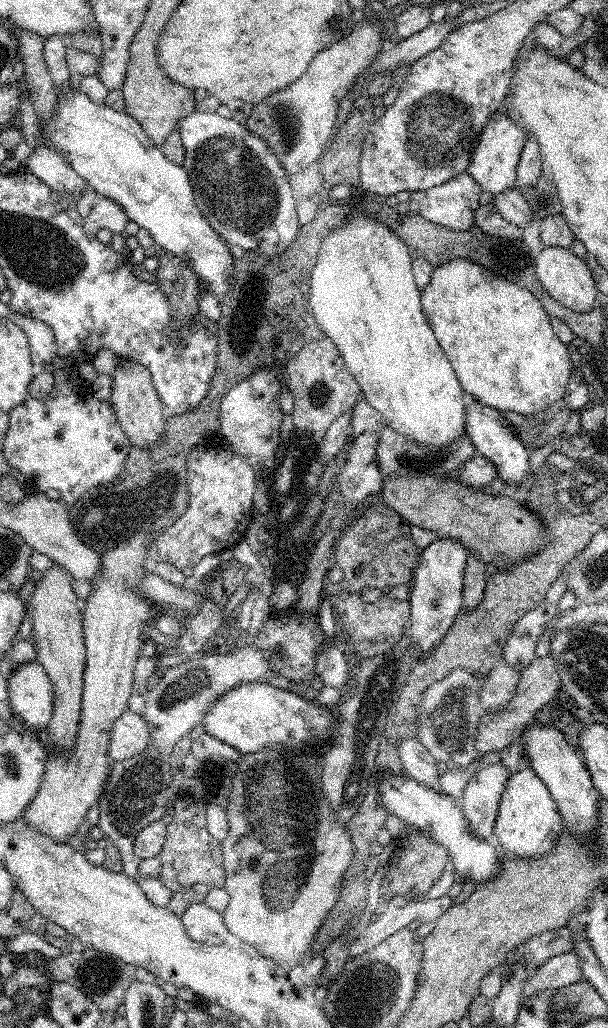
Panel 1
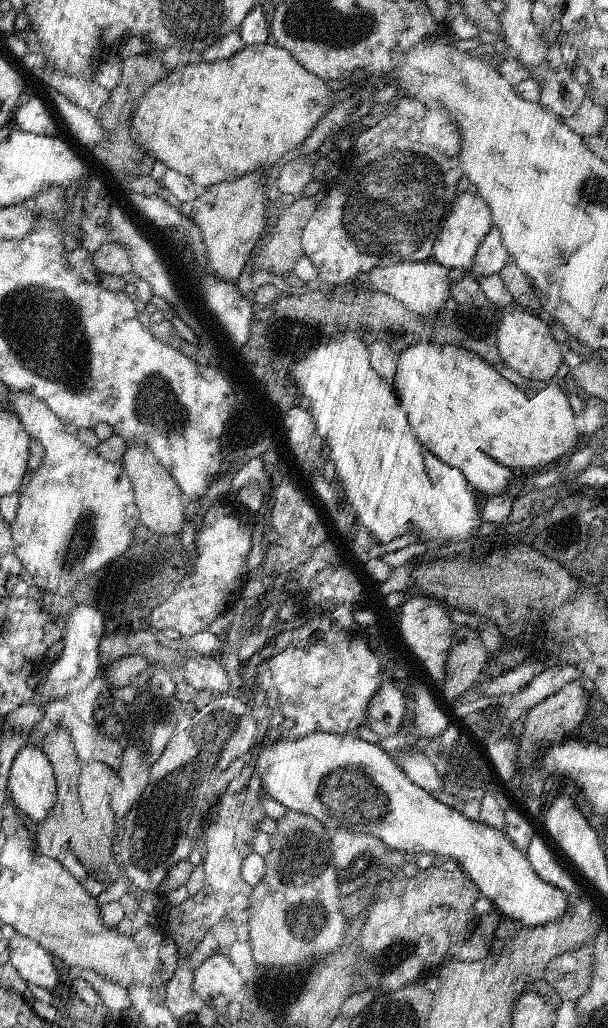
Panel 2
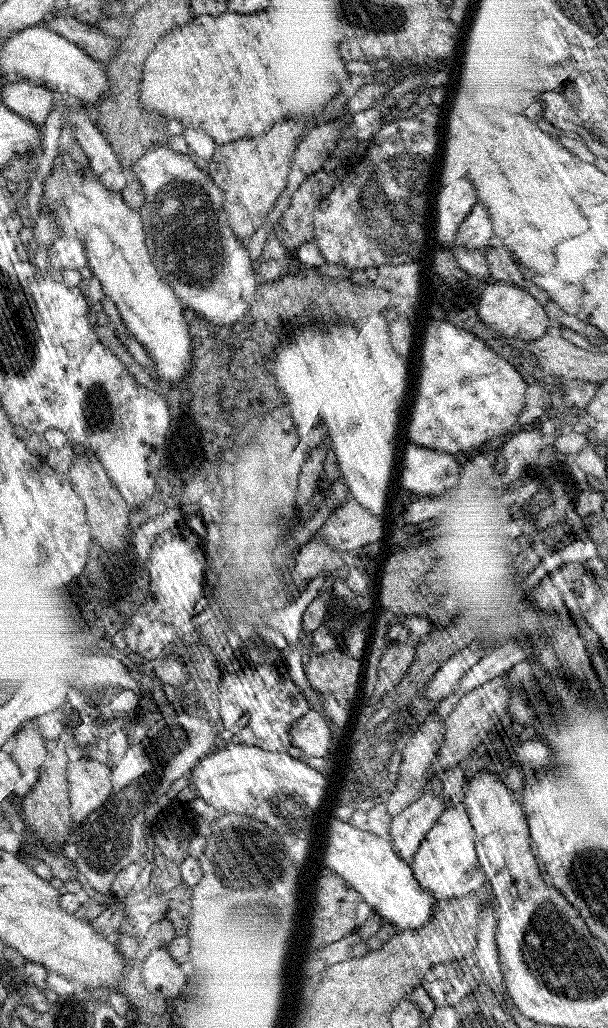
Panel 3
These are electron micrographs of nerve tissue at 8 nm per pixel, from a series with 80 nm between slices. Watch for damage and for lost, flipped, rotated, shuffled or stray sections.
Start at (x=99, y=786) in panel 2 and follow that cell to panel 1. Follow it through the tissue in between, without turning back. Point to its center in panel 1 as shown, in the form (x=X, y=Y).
(x=131, y=734)

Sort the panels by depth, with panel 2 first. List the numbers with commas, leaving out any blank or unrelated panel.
2, 3, 1

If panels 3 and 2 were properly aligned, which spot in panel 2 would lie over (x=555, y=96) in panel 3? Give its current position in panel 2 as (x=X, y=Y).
(x=564, y=83)

